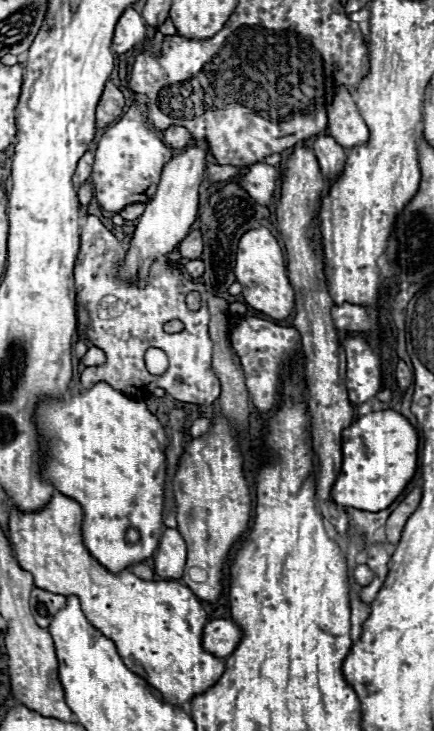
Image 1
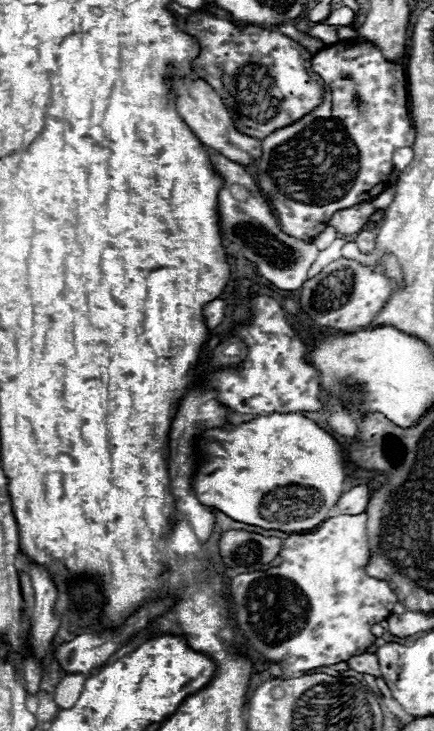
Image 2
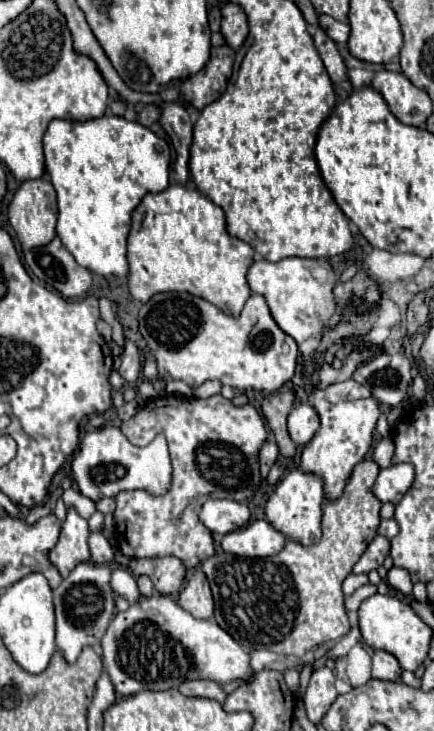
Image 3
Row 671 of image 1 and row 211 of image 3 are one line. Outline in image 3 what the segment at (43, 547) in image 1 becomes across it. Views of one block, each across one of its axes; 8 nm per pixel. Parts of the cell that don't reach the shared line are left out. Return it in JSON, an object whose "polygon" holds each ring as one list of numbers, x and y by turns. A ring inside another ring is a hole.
{"polygon":[[170,184,162,192,150,192,132,212,132,228,128,234,128,290,138,302,148,302,158,292,190,292,200,296,222,312,238,316,250,298,250,286,246,282,246,272,254,262,254,250,234,238,226,230,226,216,220,206,202,196,198,190]]}

